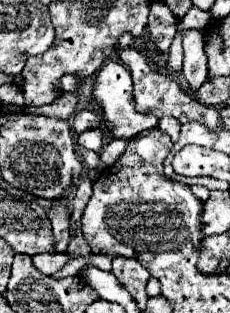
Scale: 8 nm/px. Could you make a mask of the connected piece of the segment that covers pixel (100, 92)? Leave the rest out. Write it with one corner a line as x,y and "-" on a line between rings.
107,62
95,76
95,88
93,88
93,98
99,102
103,116
105,116
105,124
107,130
113,138
123,138
129,140
137,134
141,134
143,130
151,130
159,124
159,120
155,116
147,116
147,114
139,114
133,106
133,86
131,86
131,74
127,72
127,68
119,62

